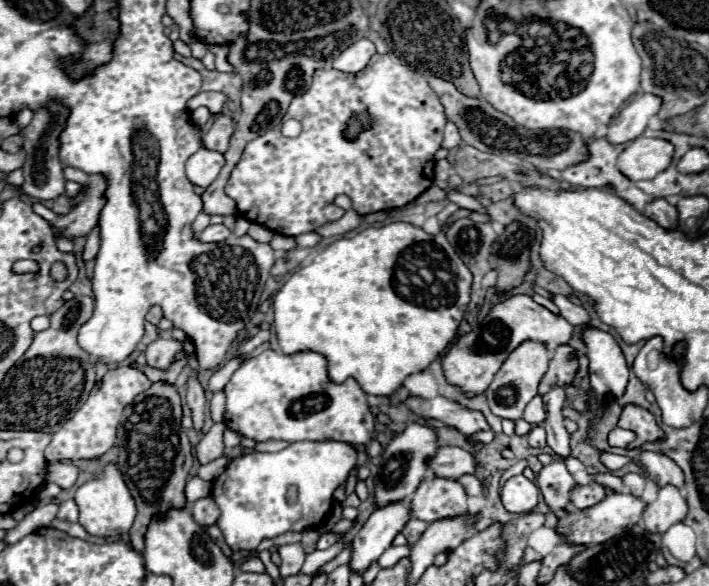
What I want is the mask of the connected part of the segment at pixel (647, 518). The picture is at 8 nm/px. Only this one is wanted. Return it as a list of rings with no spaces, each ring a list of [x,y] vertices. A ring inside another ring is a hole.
[[[662,486],[658,490],[658,498],[644,508],[644,524],[648,532],[662,534],[672,524],[682,522],[688,512],[686,500],[676,486]]]

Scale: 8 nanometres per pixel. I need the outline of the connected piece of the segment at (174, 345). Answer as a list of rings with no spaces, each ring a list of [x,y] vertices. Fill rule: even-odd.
[[[158,338],[158,340],[154,340],[154,342],[148,344],[148,348],[146,348],[146,360],[154,368],[168,368],[174,362],[176,352],[180,352],[180,350],[182,350],[182,342]]]

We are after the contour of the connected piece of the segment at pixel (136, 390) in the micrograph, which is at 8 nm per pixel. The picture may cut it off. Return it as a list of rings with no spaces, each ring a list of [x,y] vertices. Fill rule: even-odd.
[[[120,366],[116,370],[108,370],[102,388],[94,388],[90,398],[82,404],[82,408],[52,436],[52,442],[46,448],[46,460],[82,460],[82,458],[98,458],[108,448],[116,444],[116,428],[122,416],[122,410],[138,396],[140,392],[148,390],[152,382],[146,378],[146,374],[138,368]]]

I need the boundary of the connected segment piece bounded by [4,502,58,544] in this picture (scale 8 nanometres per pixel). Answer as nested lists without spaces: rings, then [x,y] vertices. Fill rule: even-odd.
[[[50,502],[46,506],[40,506],[36,508],[34,512],[30,512],[22,522],[18,522],[16,528],[8,530],[6,536],[4,536],[4,542],[6,544],[16,544],[20,538],[24,538],[26,534],[38,530],[38,528],[44,528],[44,526],[50,526],[50,522],[56,518],[56,512],[58,512],[58,504]]]

